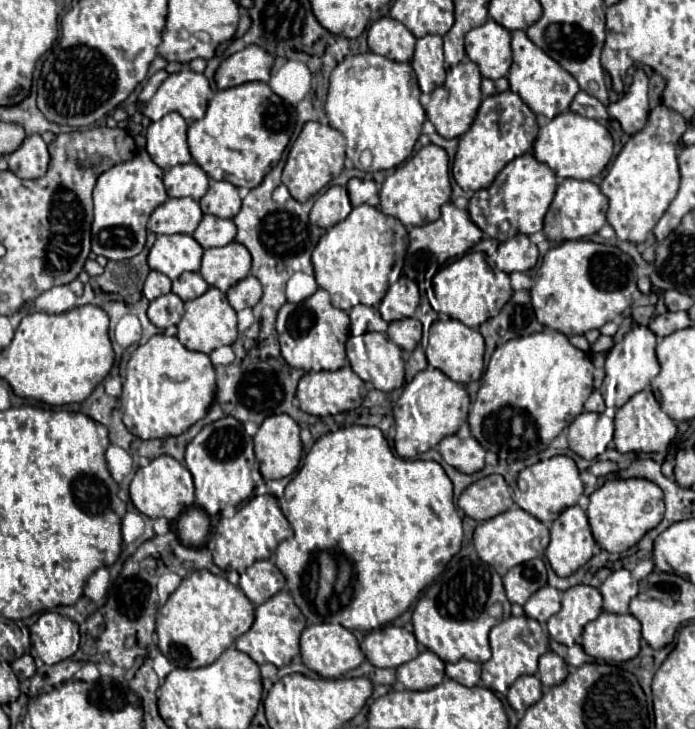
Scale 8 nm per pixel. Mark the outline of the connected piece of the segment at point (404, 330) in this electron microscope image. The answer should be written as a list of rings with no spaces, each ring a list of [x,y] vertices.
[[[416,317],[400,319],[396,323],[390,323],[388,337],[406,353],[412,353],[422,337],[422,323]]]

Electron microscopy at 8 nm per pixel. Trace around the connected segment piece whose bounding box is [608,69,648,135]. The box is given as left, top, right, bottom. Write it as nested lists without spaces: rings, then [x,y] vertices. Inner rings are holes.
[[[642,69],[634,73],[632,85],[620,101],[608,105],[608,113],[620,121],[622,131],[628,135],[638,133],[648,119],[648,77]]]

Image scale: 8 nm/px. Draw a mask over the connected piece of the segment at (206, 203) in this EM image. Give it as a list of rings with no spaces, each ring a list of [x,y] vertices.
[[[210,181],[208,193],[200,199],[200,209],[220,219],[232,219],[240,211],[238,189],[228,181]]]

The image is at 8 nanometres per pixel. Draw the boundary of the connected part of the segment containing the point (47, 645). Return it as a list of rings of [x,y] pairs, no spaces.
[[[46,611],[30,629],[30,639],[46,665],[60,663],[79,649],[79,625],[60,613]]]

